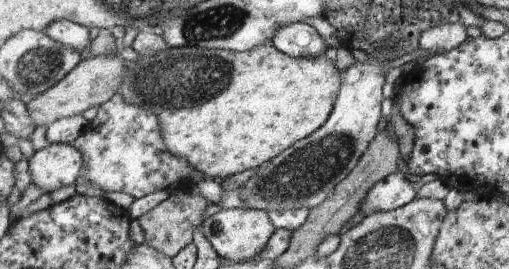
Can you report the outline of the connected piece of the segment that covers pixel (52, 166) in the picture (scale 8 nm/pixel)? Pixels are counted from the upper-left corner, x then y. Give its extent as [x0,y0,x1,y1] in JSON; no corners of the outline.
[29,144,84,193]

